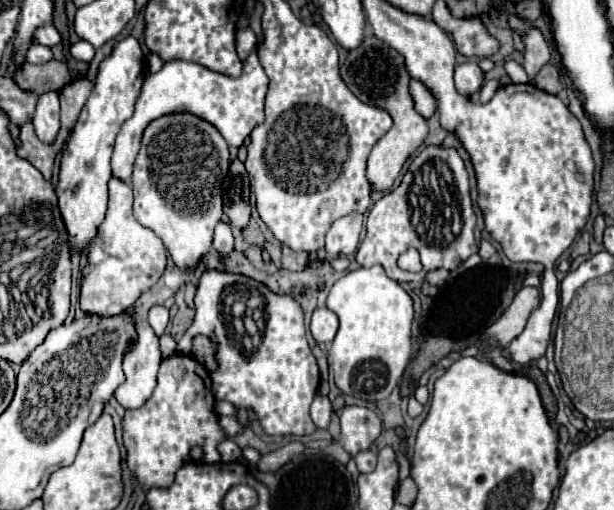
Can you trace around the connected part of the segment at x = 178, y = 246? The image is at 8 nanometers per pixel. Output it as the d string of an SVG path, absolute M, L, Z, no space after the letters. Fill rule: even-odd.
M171 114L151 122L133 166L135 218L151 228L183 272L195 272L209 254L213 228L221 220L221 184L229 170L229 148L219 130L191 114Z

